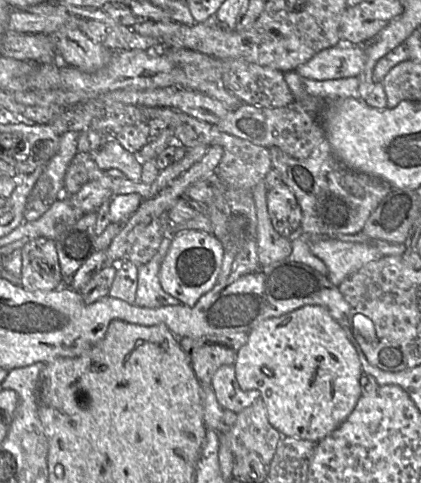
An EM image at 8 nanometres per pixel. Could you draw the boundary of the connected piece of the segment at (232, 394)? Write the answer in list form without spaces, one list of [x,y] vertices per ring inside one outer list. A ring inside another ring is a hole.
[[[234,364],[219,367],[212,378],[211,386],[218,403],[236,414],[261,397],[258,390],[244,391],[240,388]]]

